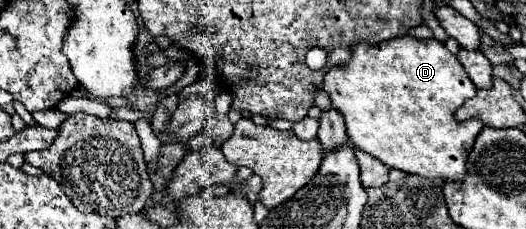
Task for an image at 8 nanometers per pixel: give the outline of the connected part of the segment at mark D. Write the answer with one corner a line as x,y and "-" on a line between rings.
402,35
376,45
358,43
352,47
352,57
346,63
326,71
324,91
330,95
332,107
342,113
348,137
360,151
380,159
390,169
412,175
424,175
428,179
464,179
468,153
484,125
478,119
468,119
464,123
454,119
454,111
473,98
477,89
456,55
438,39

